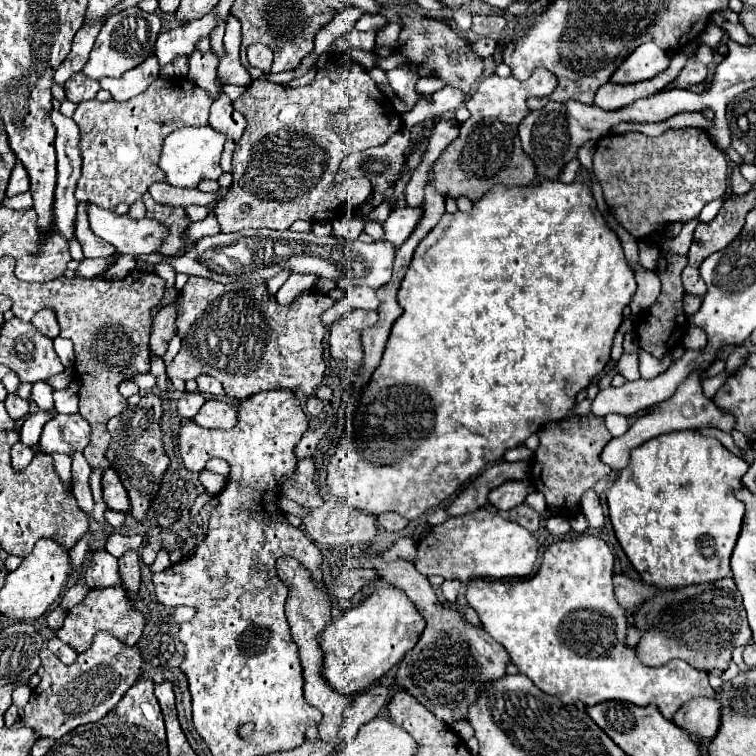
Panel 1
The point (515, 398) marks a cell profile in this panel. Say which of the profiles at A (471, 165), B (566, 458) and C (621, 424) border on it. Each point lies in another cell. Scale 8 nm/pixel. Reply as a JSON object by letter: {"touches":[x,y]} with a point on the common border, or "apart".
{"A":{"touches":[504,185]},"B":{"touches":[552,421]},"C":"apart"}

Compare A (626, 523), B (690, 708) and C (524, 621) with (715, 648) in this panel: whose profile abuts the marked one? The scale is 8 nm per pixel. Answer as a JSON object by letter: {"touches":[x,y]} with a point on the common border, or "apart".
{"A":{"touches":[696,583]},"B":"apart","C":{"touches":[668,662]}}

